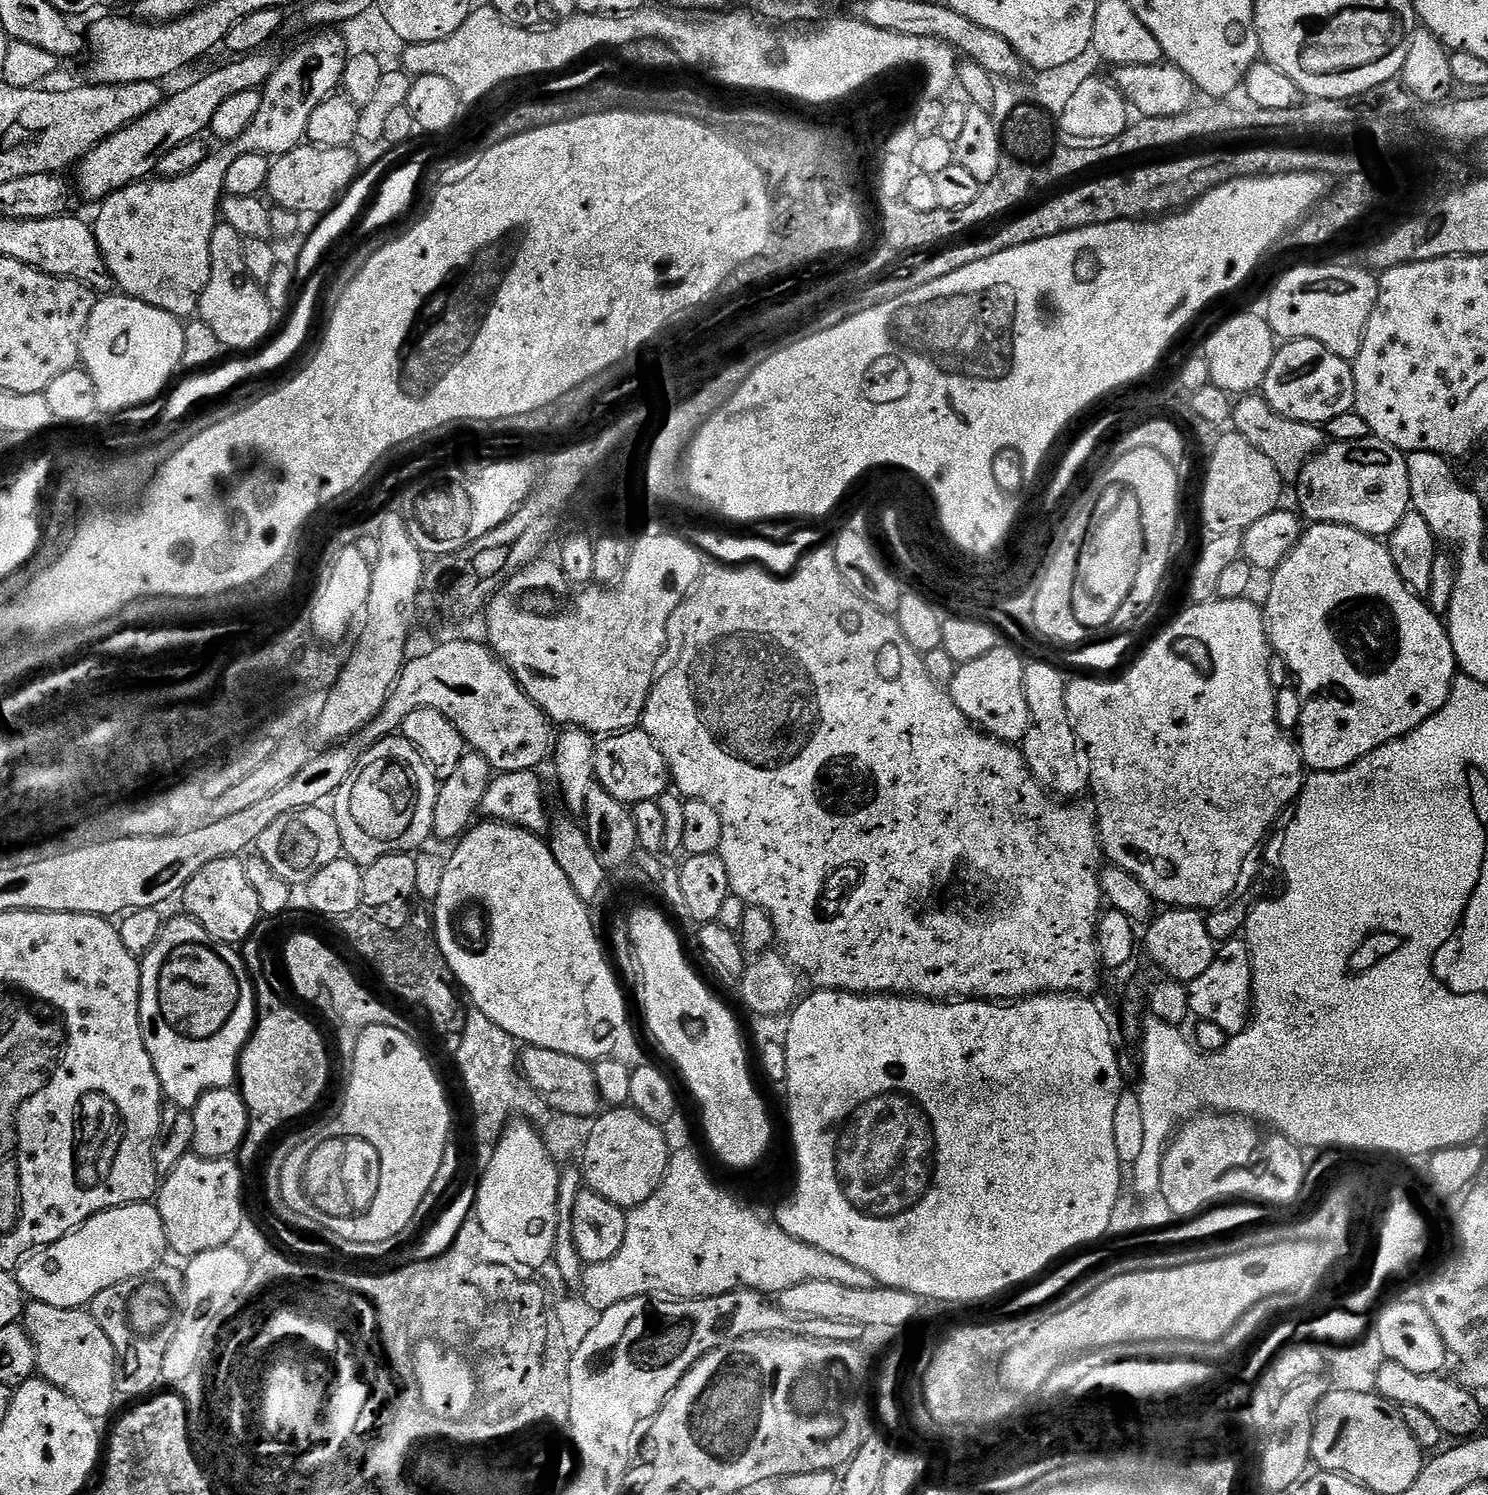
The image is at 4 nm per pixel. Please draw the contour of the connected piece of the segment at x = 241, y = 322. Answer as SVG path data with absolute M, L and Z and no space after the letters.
M223 222L217 223L214 234L210 234L210 282L206 282L206 290L202 290L198 316L210 326L210 330L214 330L214 334L218 334L218 342L225 349L255 349L263 345L269 339L268 331L274 317L265 289L254 282L250 270L246 270L244 241L244 236L238 234L234 226Z

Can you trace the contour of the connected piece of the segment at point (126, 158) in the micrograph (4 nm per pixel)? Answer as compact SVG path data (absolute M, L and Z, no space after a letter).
M261 50L232 58L229 64L201 75L200 80L194 82L194 86L181 92L173 91L157 108L135 124L118 130L118 134L110 134L110 138L94 146L94 150L87 152L84 159L79 161L75 169L75 191L79 195L81 192L88 200L103 202L106 197L120 188L125 188L127 184L151 177L156 172L162 154L170 154L174 146L197 139L204 134L200 132L207 133L211 129L214 114L218 106L226 102L226 98L234 98L234 94L242 94L242 90L263 89L278 63L277 57L272 57L270 53L271 51Z

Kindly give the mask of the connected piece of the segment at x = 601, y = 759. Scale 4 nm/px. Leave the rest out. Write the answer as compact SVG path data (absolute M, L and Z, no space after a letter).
M642 730L605 735L596 746L594 770L596 771L595 783L601 784L610 795L618 798L618 802L629 806L638 802L659 801L662 793L669 791L670 788L670 777L666 758L662 758L658 746L654 746L652 739Z

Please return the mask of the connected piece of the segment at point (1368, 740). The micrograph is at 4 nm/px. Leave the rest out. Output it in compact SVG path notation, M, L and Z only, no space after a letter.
M1312 524L1303 529L1300 541L1294 546L1292 553L1277 566L1276 571L1271 573L1270 580L1272 585L1268 588L1268 604L1263 605L1268 621L1268 638L1275 655L1279 659L1281 656L1288 663L1289 670L1296 675L1296 680L1300 683L1301 698L1308 700L1300 708L1298 747L1305 765L1312 772L1337 772L1349 768L1366 754L1378 750L1378 746L1409 736L1415 728L1422 726L1422 722L1426 722L1426 718L1446 706L1452 683L1458 675L1458 665L1445 621L1433 613L1427 603L1406 586L1406 582L1402 582L1394 566L1394 558L1390 558L1390 550L1383 539L1367 536L1350 526Z

